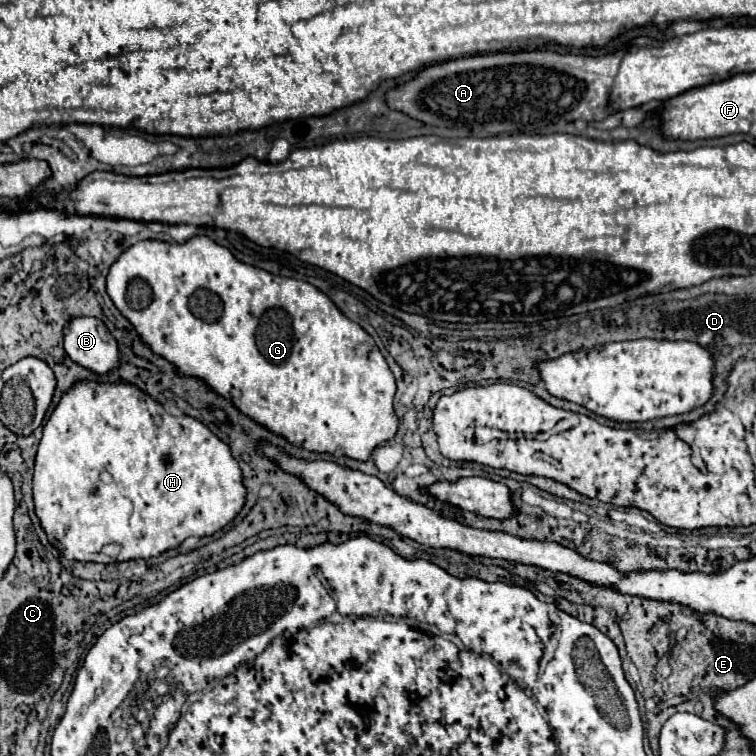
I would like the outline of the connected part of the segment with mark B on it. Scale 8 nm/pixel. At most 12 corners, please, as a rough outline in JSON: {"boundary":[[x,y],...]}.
{"boundary":[[74,318],[64,348],[98,376],[120,368],[118,344],[98,318]]}

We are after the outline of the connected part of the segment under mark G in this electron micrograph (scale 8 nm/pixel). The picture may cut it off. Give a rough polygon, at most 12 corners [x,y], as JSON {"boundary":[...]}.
{"boundary":[[208,236],[106,290],[140,340],[292,446],[398,432],[376,342]]}

